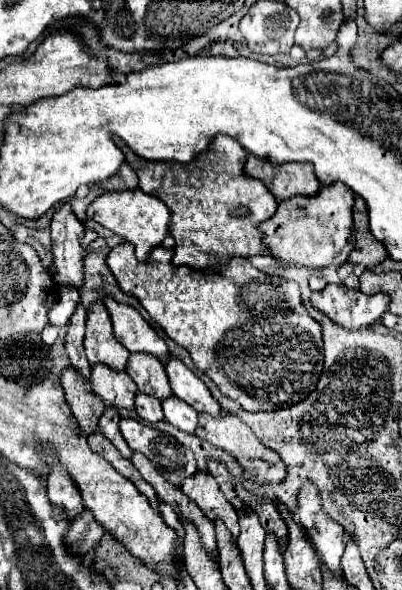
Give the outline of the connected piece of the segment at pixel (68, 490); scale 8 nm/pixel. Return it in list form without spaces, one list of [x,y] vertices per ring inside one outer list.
[[[53,460],[53,472],[49,474],[47,496],[53,504],[63,506],[71,520],[83,512],[81,494],[77,492],[77,484],[69,480],[69,474],[65,472],[65,468],[61,468],[61,464],[57,464],[57,460]]]

